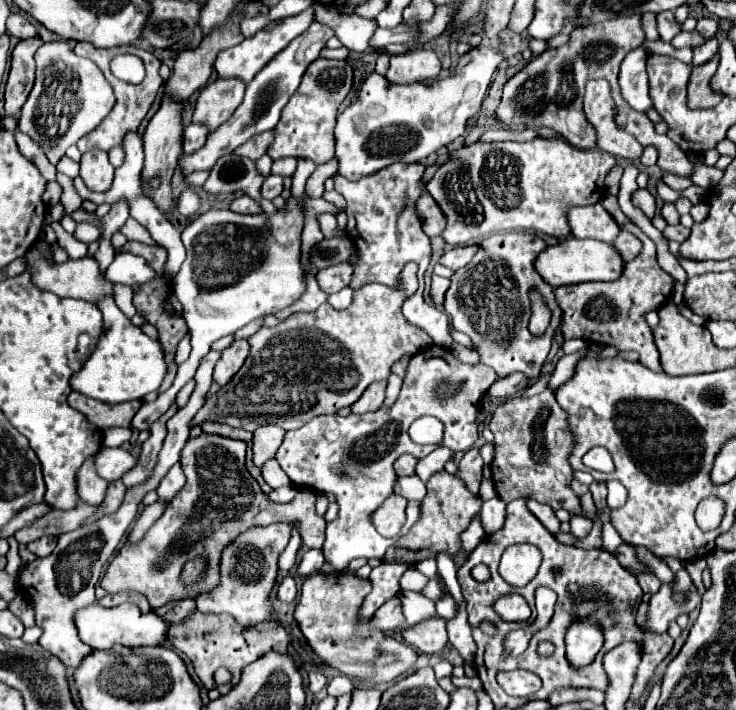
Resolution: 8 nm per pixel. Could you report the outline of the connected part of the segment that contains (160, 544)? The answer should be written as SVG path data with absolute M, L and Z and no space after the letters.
M204 432L196 438L188 438L180 458L182 470L186 474L186 486L166 506L164 514L138 544L126 544L120 548L116 558L110 560L100 586L106 592L138 592L146 596L152 608L160 608L184 598L196 598L198 594L192 594L182 584L178 584L178 570L182 570L182 562L188 562L194 554L198 554L198 550L210 550L210 574L198 590L200 594L214 590L220 584L222 550L248 528L268 526L282 520L290 524L300 522L304 544L308 548L322 548L326 520L320 518L314 510L316 494L302 490L288 504L270 502L268 496L260 490L258 482L246 470L244 462L246 442L242 440Z

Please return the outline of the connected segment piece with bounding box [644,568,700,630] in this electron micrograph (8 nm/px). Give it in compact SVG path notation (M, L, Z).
M686 568L674 574L674 580L662 584L650 600L648 622L644 630L666 630L680 614L692 612L700 602L698 588L694 586Z

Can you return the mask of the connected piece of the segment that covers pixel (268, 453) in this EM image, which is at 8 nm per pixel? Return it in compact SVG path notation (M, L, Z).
M262 426L254 432L254 464L256 466L262 466L266 460L274 458L276 456L276 450L278 446L282 444L284 440L284 430L280 426Z

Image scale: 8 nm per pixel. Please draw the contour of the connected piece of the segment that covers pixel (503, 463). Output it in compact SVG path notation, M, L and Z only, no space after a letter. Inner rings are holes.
M546 390L532 398L510 398L492 412L490 430L494 432L496 456L492 462L492 480L496 494L504 502L516 498L534 498L554 508L564 508L584 516L580 498L568 488L572 482L572 468L566 462L570 450L570 430L566 430L566 416L558 406L554 392Z

